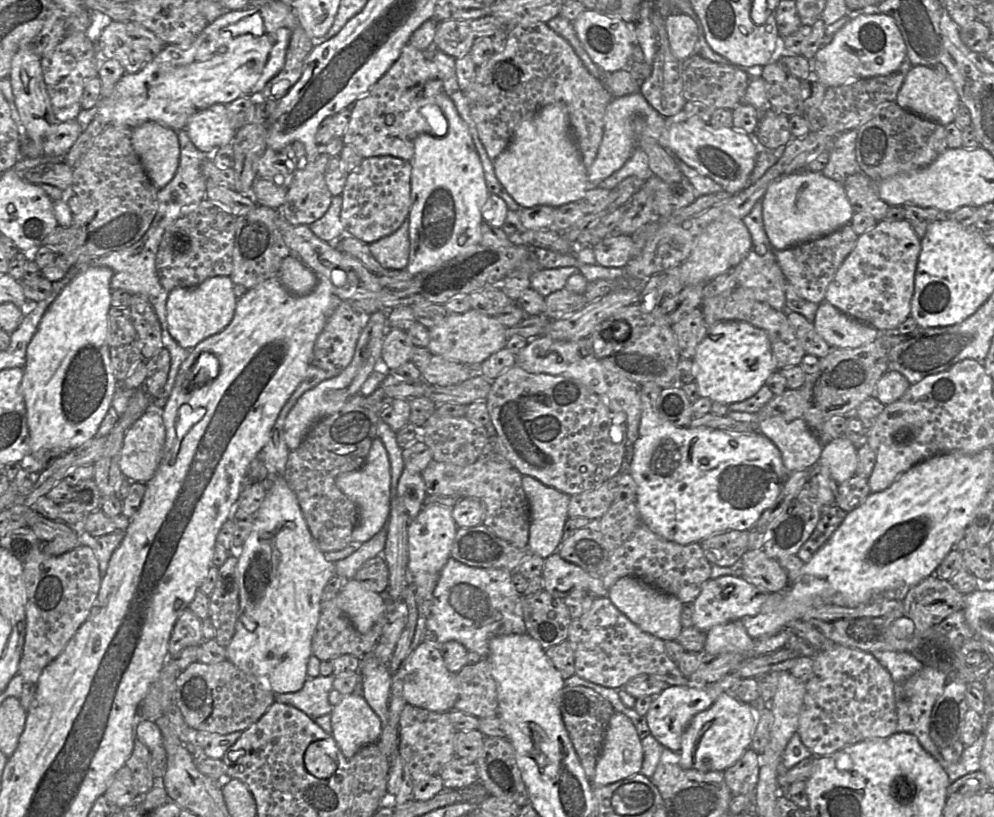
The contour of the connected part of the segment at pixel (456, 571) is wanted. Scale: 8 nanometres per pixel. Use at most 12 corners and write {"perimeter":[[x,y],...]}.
{"perimeter":[[449,557],[427,630],[487,658],[527,633],[505,568]]}

